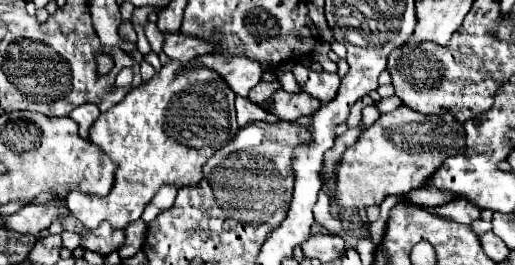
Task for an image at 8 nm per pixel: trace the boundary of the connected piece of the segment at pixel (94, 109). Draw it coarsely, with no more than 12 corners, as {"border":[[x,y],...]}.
{"border":[[94,104],[78,106],[70,118],[80,124],[78,134],[88,136],[100,116]]}

